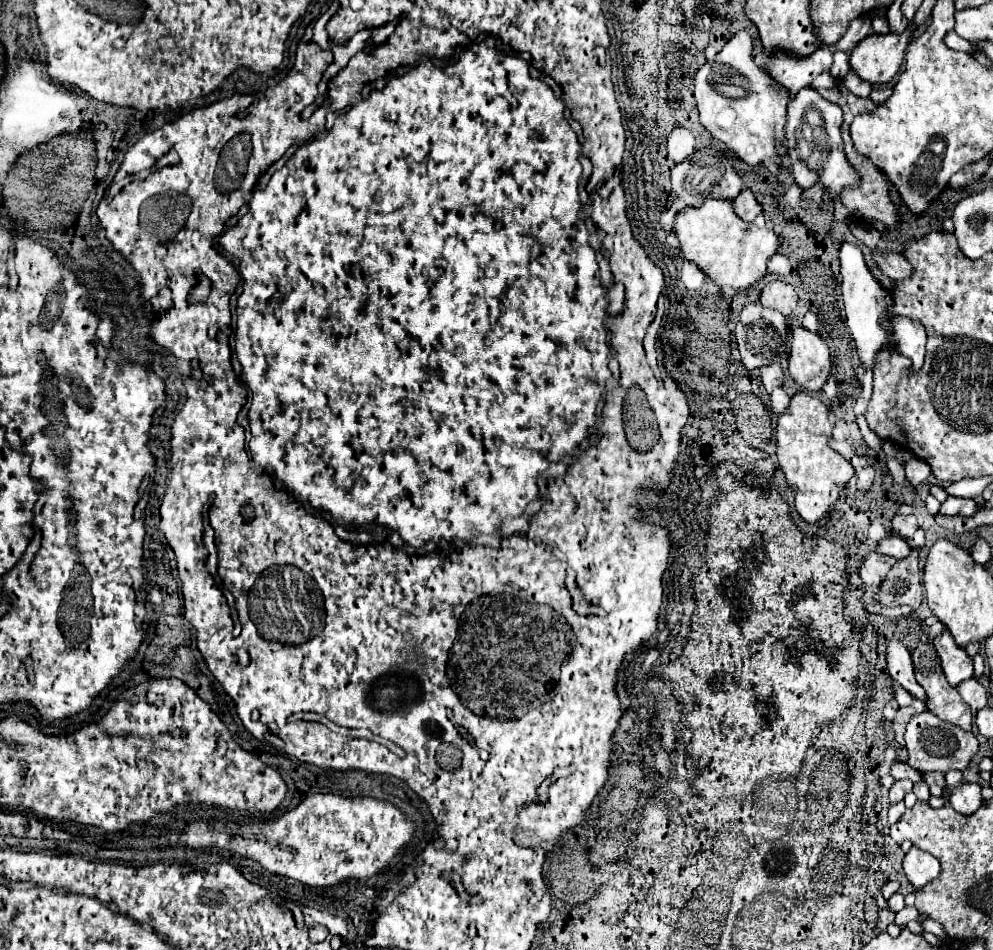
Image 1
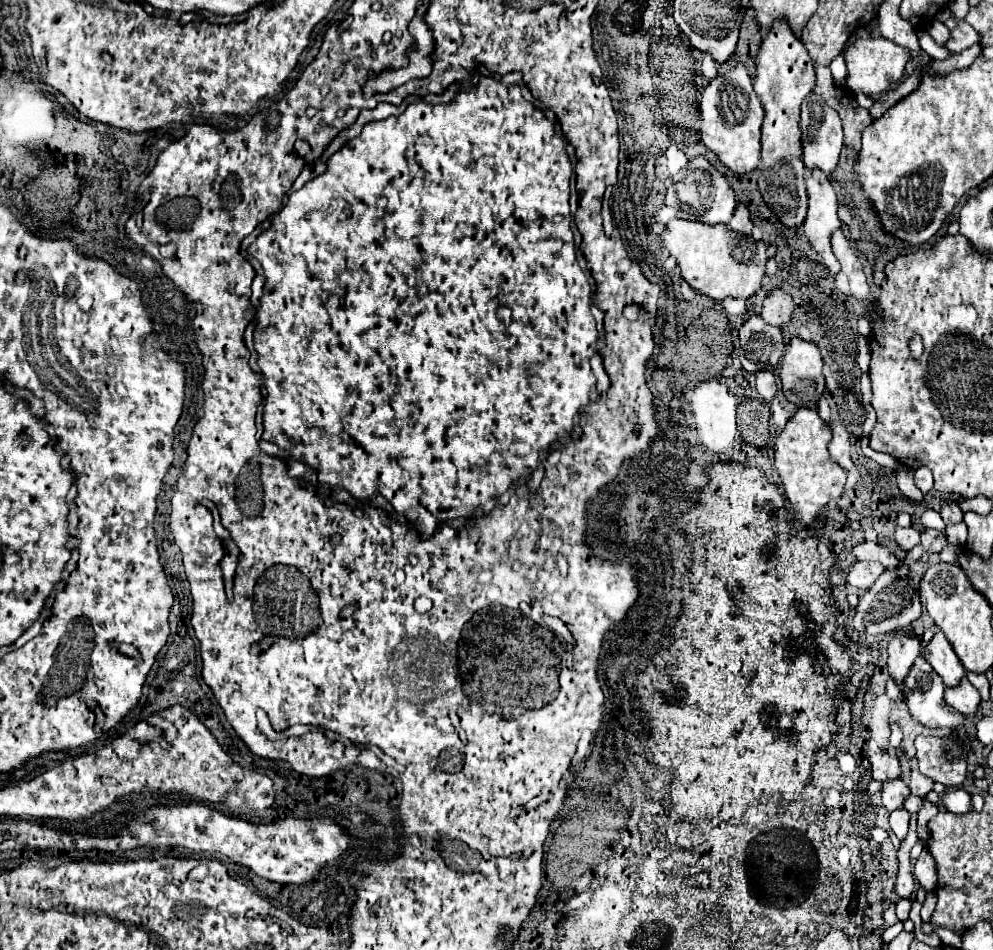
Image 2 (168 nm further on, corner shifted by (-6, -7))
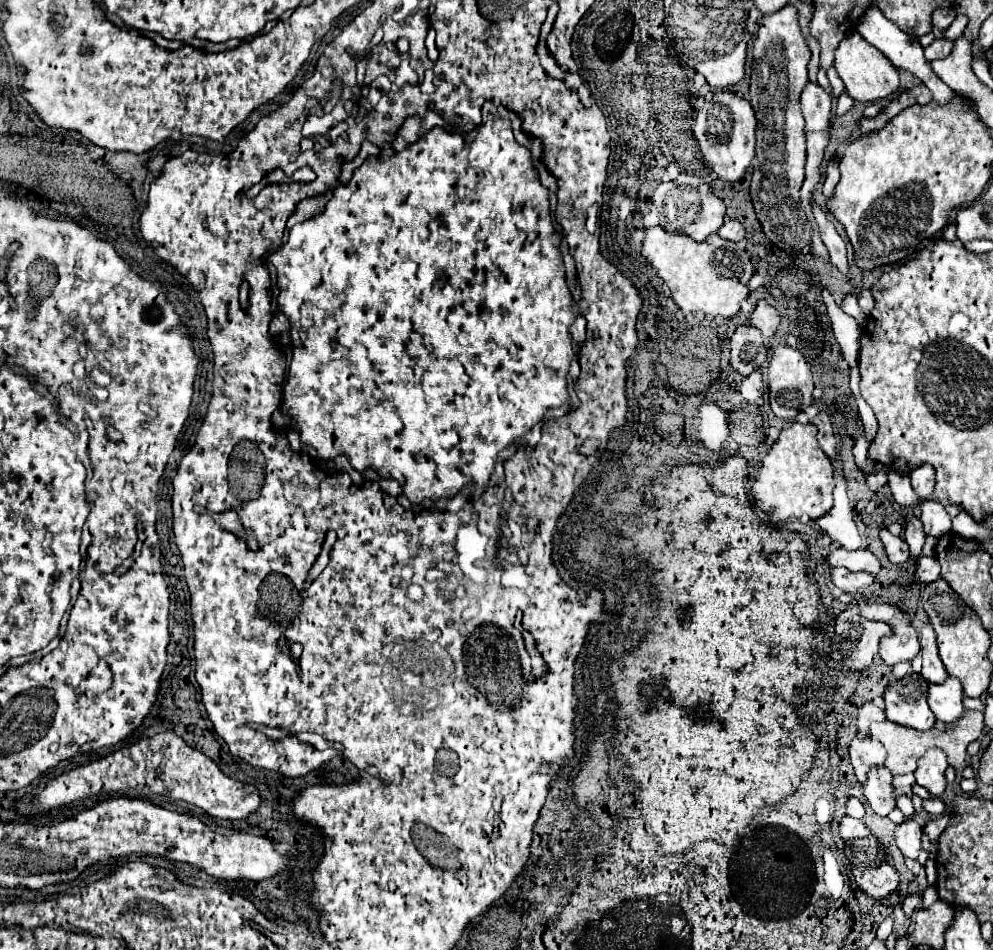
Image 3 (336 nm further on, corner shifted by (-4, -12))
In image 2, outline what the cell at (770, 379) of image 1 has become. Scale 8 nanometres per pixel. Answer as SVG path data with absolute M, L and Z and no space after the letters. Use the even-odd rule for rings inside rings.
M762 370L762 372L756 374L756 392L762 398L774 398L774 394L776 394L776 378L774 378L772 372Z

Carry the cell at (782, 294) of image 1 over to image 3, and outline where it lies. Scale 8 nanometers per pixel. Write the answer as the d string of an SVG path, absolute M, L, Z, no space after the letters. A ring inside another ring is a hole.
M760 299L752 317L750 317L750 323L760 329L762 337L772 337L780 325L780 313L768 301Z

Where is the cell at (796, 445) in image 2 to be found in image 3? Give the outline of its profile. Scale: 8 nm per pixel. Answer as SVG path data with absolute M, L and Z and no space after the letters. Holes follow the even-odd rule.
M794 421L780 431L778 441L762 459L760 469L764 469L764 513L772 515L772 521L784 523L788 519L800 519L802 515L818 519L832 509L834 467L820 449L816 433L816 425L802 425Z

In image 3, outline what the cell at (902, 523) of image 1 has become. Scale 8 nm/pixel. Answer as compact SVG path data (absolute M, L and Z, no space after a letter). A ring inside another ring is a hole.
M882 529L880 531L880 539L884 543L884 549L888 553L888 559L896 565L902 565L908 561L910 553L908 553L908 543L902 539L902 537L896 537L892 535L888 529Z

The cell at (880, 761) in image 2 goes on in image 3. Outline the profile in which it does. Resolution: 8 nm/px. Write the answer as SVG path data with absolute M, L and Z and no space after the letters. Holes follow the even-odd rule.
M860 737L852 739L852 743L848 747L848 753L850 753L850 761L856 769L856 777L858 777L860 783L866 779L868 769L882 767L884 757L886 757L886 749L878 741L860 739Z

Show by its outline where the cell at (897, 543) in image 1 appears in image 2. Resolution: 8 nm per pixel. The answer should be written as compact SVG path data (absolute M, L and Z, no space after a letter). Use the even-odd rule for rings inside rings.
M862 542L854 546L854 556L858 560L876 560L880 562L884 568L896 568L900 564L900 560L884 546L876 544L876 542Z

